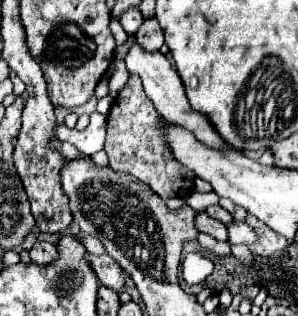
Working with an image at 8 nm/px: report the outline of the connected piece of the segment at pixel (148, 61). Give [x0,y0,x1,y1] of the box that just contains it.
[125,43,229,149]

